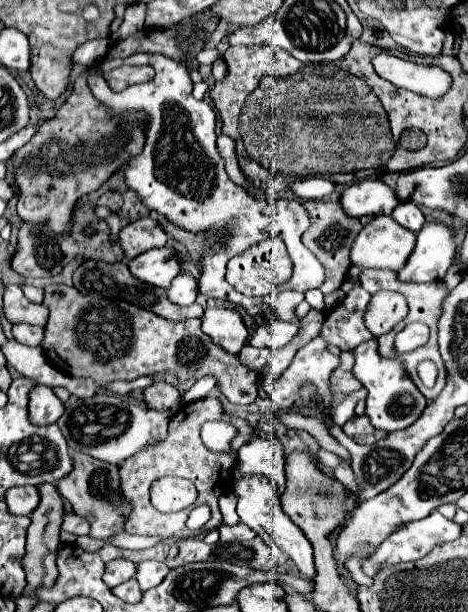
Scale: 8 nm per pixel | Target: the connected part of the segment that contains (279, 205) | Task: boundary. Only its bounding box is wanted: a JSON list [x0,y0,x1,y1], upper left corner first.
[89,53,325,315]

